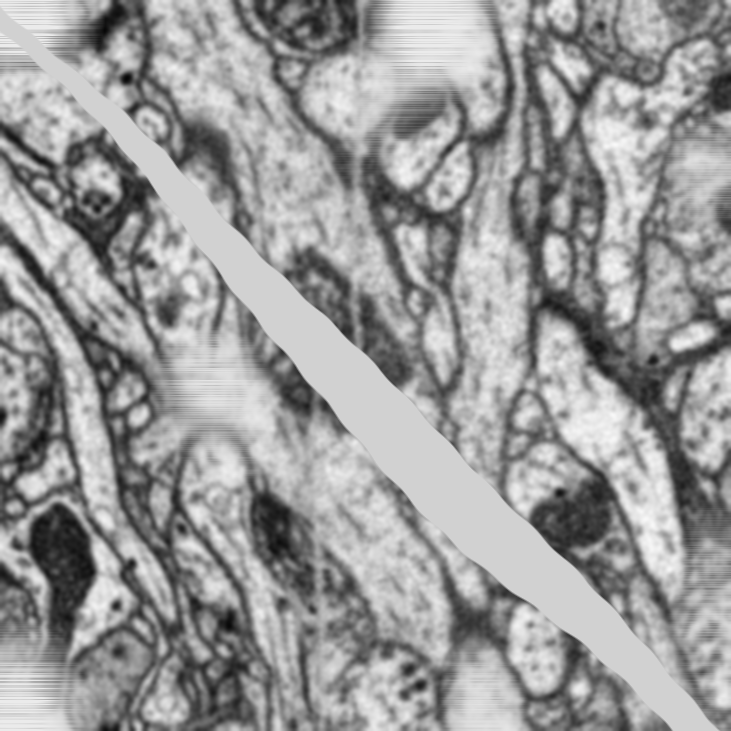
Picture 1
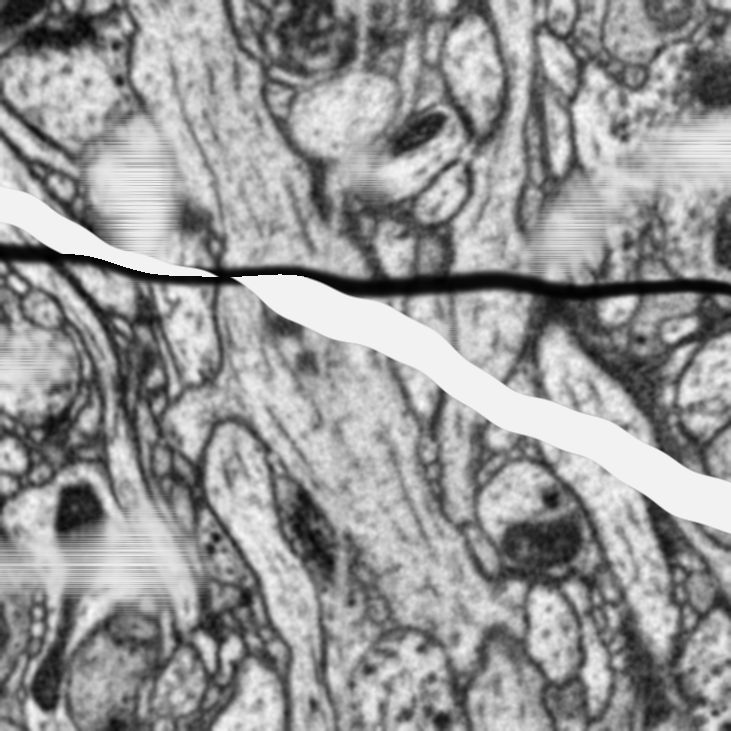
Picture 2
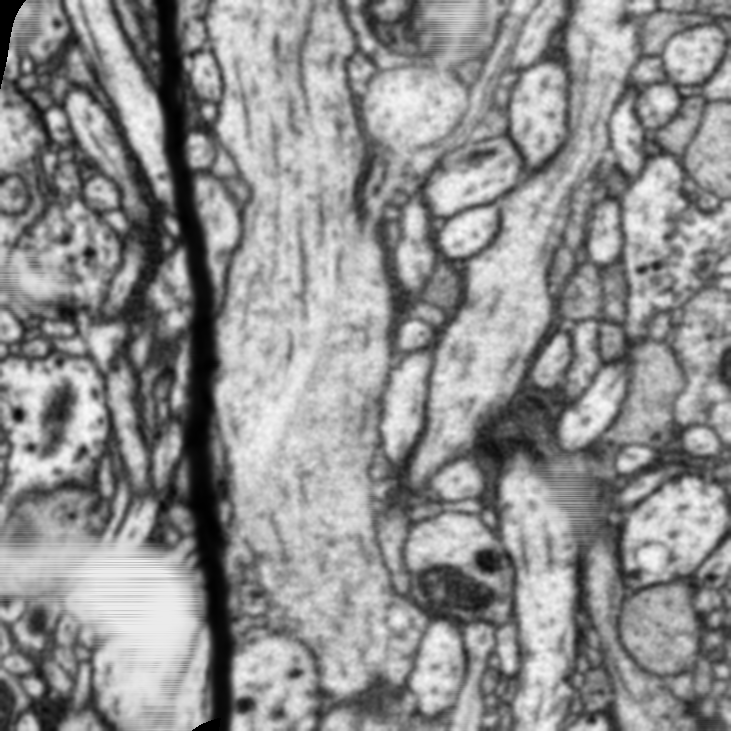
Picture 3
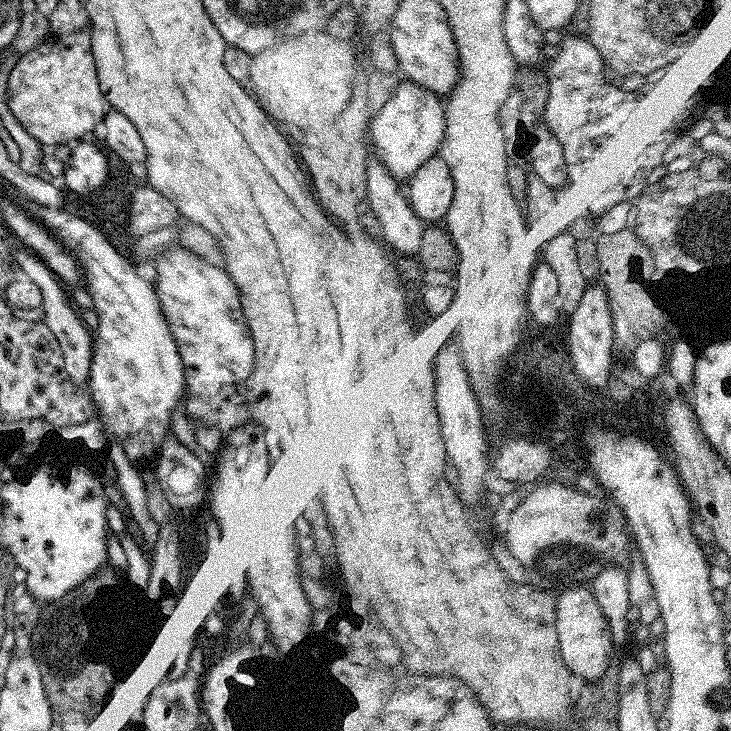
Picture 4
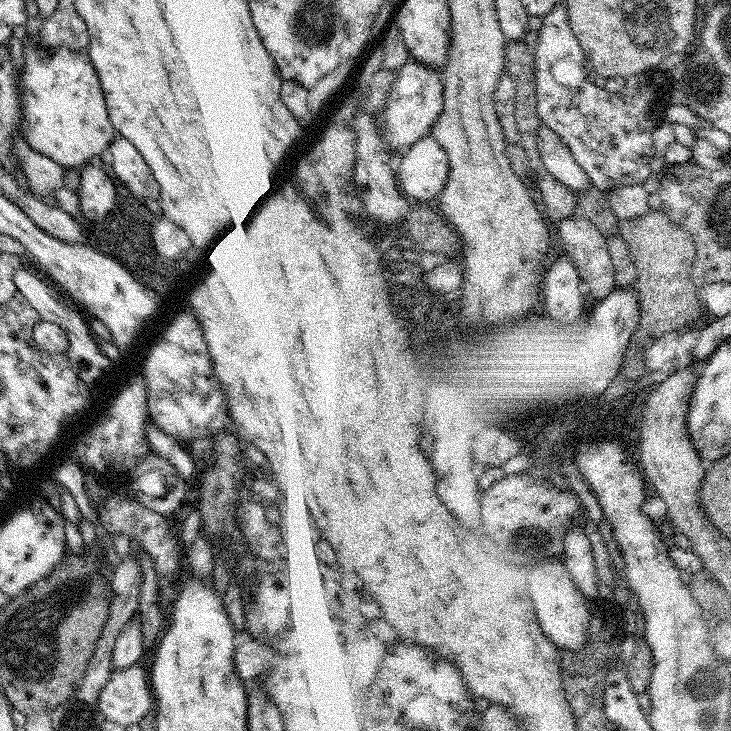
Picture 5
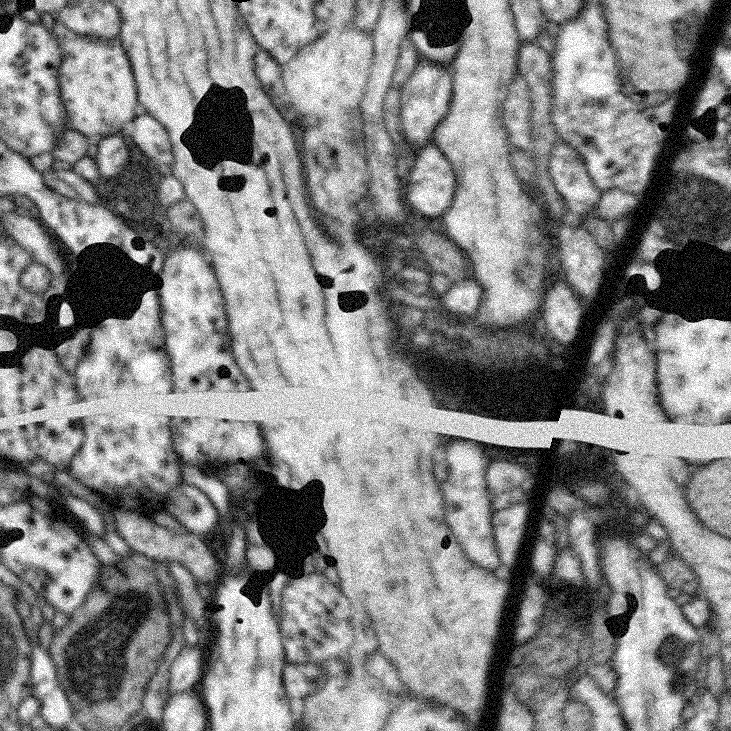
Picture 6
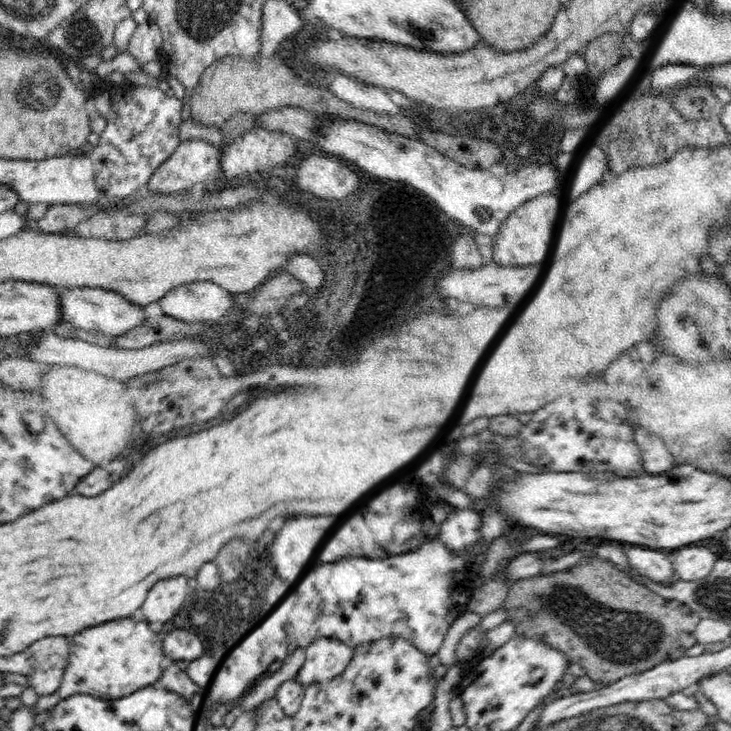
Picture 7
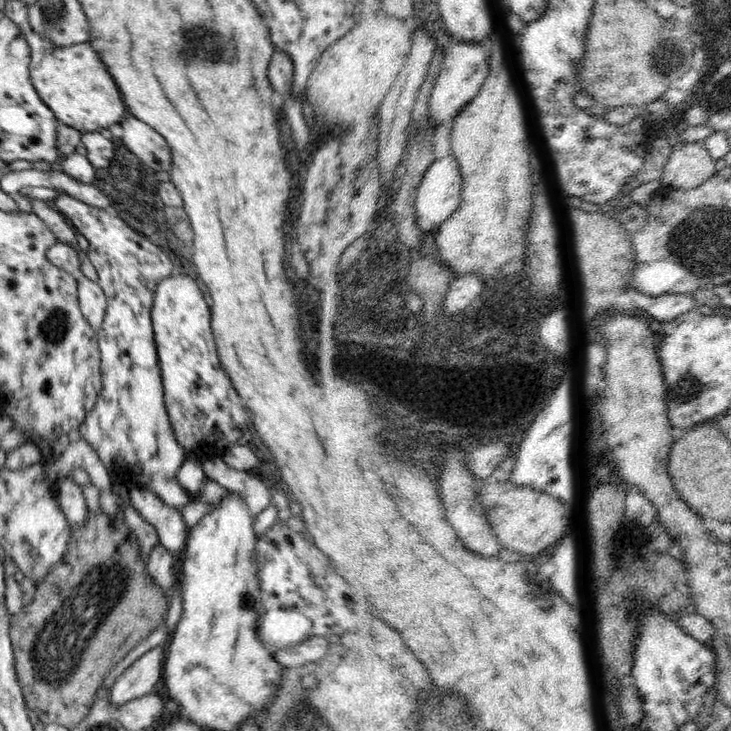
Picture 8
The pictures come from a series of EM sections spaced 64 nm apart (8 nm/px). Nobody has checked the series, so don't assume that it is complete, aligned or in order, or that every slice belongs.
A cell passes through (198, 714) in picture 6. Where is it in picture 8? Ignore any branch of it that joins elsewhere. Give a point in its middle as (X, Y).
(140, 714)

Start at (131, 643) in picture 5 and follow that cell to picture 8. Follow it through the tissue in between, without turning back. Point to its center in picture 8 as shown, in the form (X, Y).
(141, 678)

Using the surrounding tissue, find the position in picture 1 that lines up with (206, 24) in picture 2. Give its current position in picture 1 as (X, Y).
(214, 12)

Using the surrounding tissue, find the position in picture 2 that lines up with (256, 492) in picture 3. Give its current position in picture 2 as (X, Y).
(337, 511)

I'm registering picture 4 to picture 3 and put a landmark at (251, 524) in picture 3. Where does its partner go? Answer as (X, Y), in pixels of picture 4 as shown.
(369, 570)

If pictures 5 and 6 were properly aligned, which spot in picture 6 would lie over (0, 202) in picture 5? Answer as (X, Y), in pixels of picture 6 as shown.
(18, 167)

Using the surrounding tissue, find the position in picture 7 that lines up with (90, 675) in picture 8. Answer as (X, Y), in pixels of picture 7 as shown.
(648, 607)

